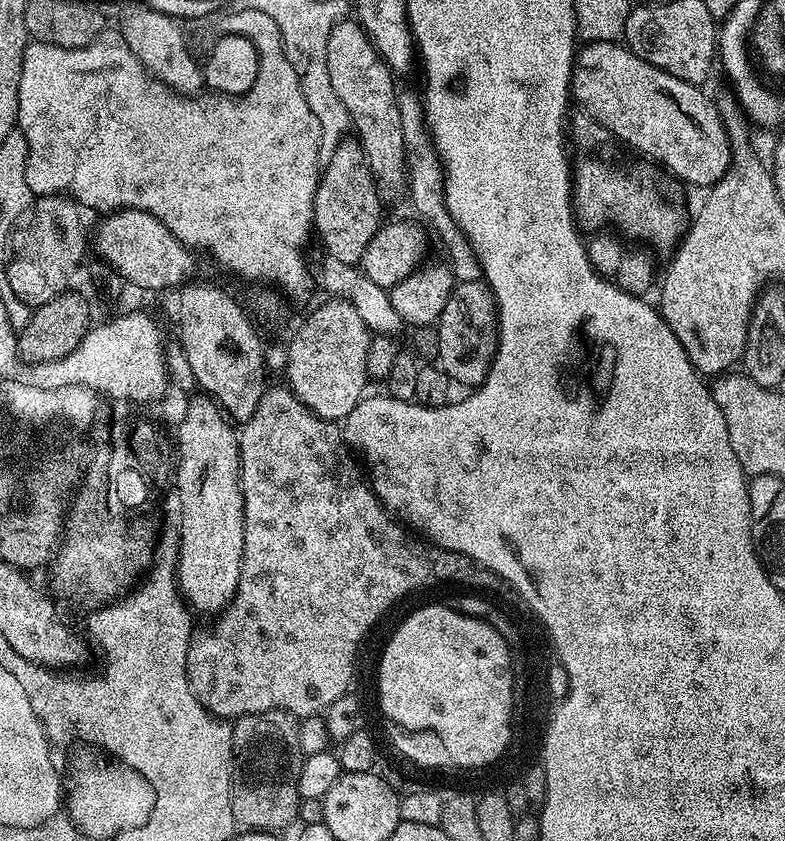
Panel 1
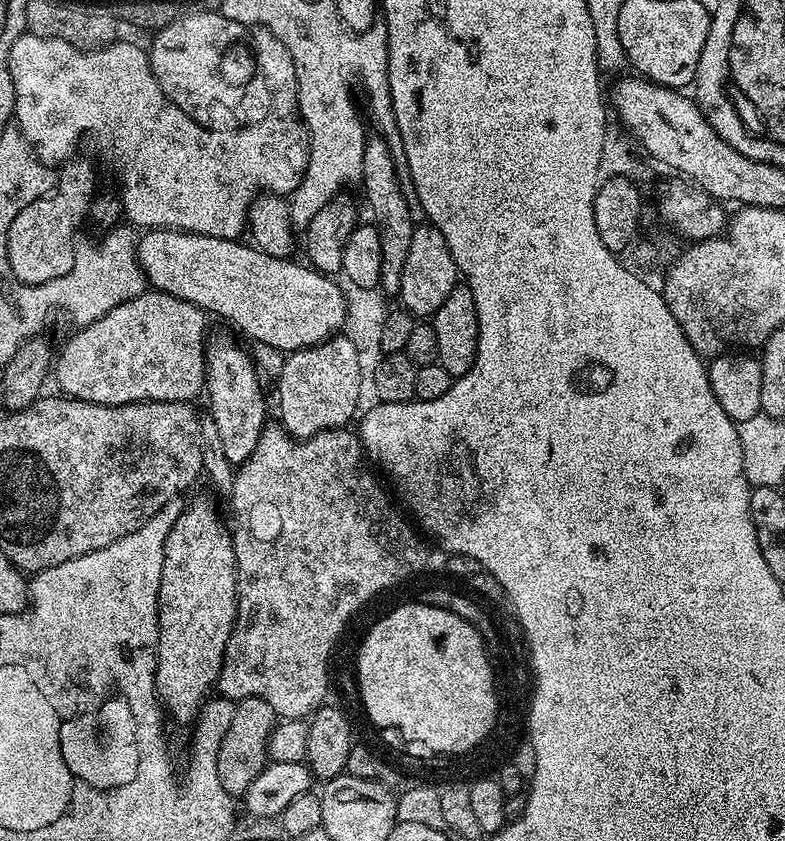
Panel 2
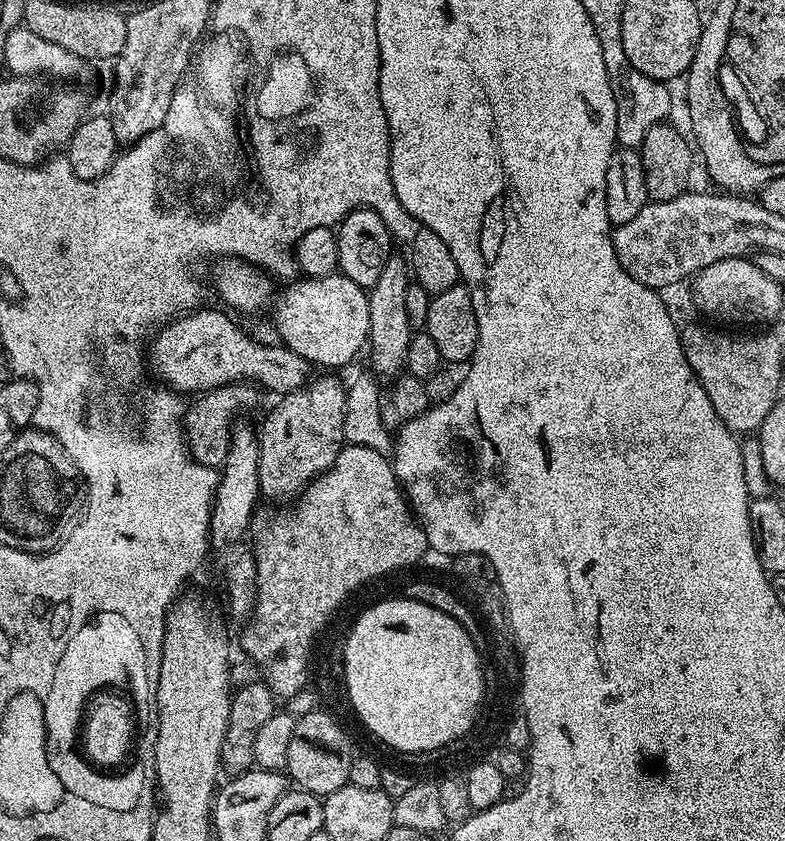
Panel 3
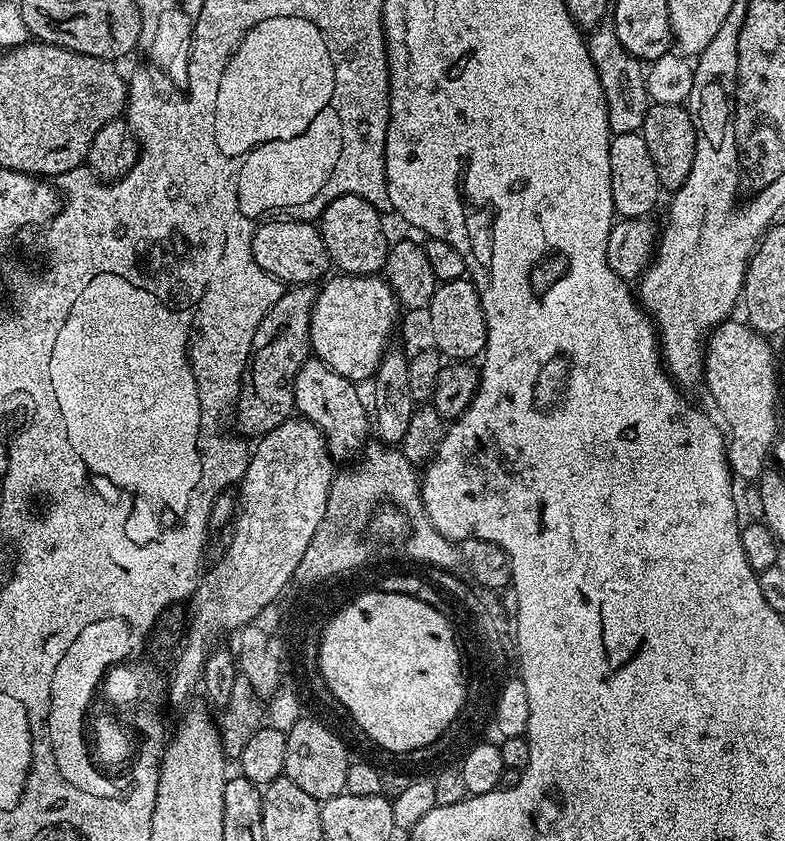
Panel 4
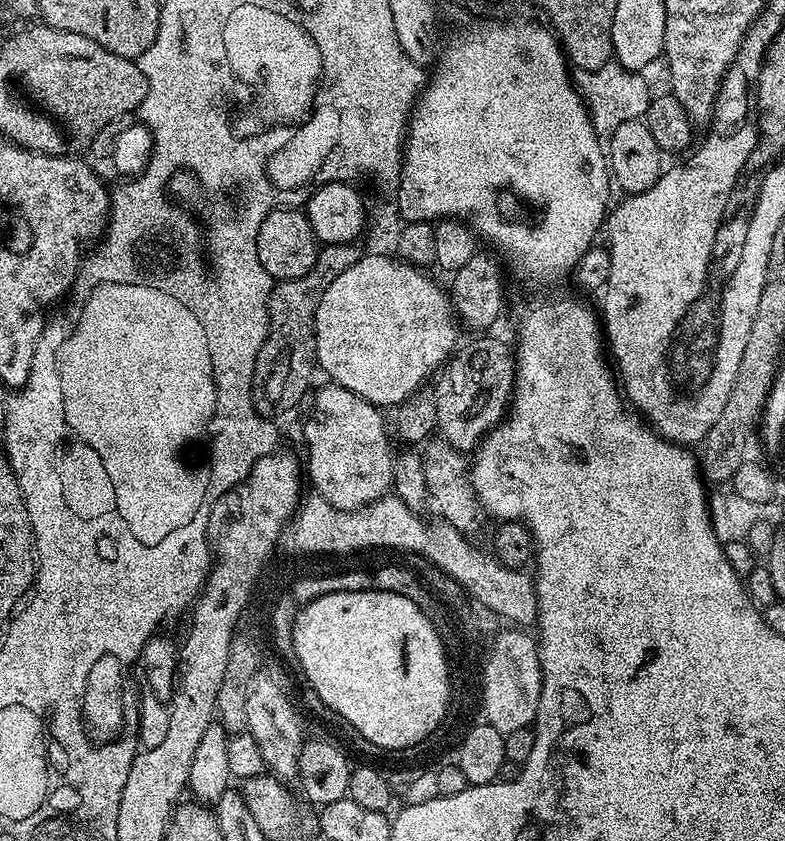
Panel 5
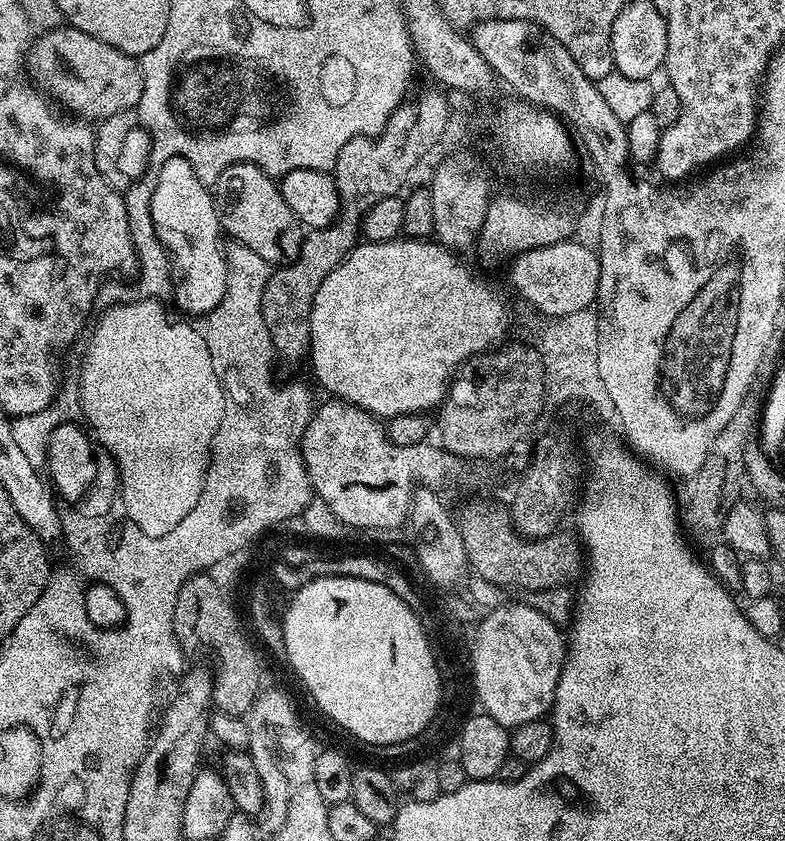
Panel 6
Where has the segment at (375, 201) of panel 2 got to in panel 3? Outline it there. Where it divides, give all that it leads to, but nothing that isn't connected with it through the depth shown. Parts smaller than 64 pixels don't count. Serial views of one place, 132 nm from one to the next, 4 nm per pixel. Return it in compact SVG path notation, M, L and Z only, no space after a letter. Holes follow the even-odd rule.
M399 254L389 256L386 266L382 266L382 278L367 289L370 306L370 330L368 331L367 355L372 355L370 367L377 377L395 378L405 371L406 352L410 350L410 338L414 330L406 314L406 290L410 283L410 264Z

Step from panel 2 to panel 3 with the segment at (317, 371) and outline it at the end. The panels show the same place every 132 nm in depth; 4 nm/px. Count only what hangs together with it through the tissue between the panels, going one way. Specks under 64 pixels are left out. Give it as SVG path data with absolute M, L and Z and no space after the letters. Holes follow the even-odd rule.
M320 374L324 376L317 375L315 378L309 379L308 383L304 387L289 392L287 394L281 395L280 400L276 404L276 409L269 414L264 420L264 425L259 425L258 435L260 438L260 457L258 458L258 474L260 475L260 495L266 501L268 500L288 500L287 502L292 502L299 497L300 493L316 479L317 476L322 475L324 471L334 462L334 458L338 458L341 448L344 447L346 441L343 434L343 414L344 414L344 397L345 388L341 384L341 381L337 379L335 375L332 374Z

